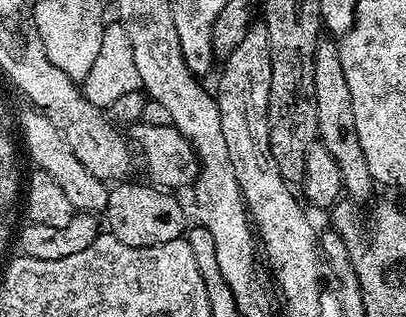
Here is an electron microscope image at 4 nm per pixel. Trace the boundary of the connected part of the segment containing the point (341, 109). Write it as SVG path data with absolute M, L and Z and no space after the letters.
M322 38L315 50L315 114L319 118L317 135L331 158L339 165L341 186L344 195L354 202L362 202L375 189L371 170L367 170L367 158L363 158L363 146L359 146L359 134L355 131L355 109L351 106L351 89L343 74L343 64L339 62L338 41Z

